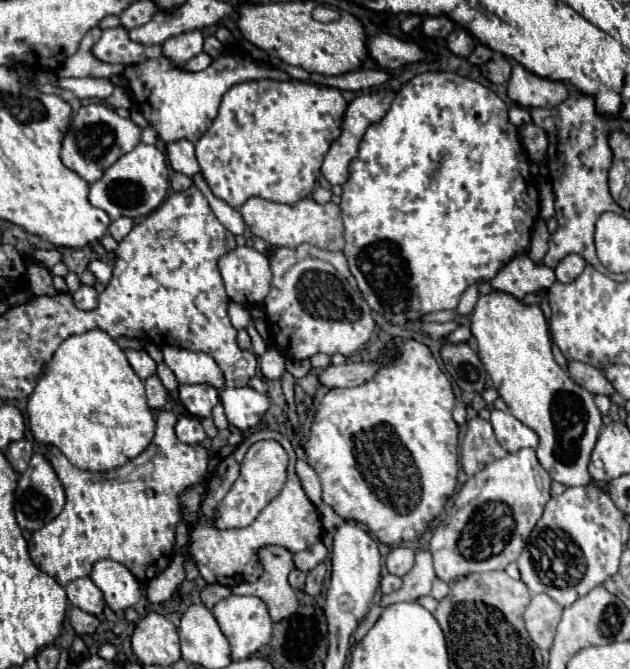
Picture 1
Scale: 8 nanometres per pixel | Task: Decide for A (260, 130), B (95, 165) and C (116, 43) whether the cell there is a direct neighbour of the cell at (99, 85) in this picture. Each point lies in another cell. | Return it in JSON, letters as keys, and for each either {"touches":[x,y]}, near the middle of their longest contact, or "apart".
{"A":"apart","B":{"touches":[96,100]},"C":"apart"}

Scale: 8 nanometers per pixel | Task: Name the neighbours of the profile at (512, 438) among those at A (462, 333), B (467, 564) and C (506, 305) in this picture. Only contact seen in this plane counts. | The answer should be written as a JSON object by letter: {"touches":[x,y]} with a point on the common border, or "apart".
{"A":"apart","B":{"touches":[521,448]},"C":{"touches":[527,427]}}

